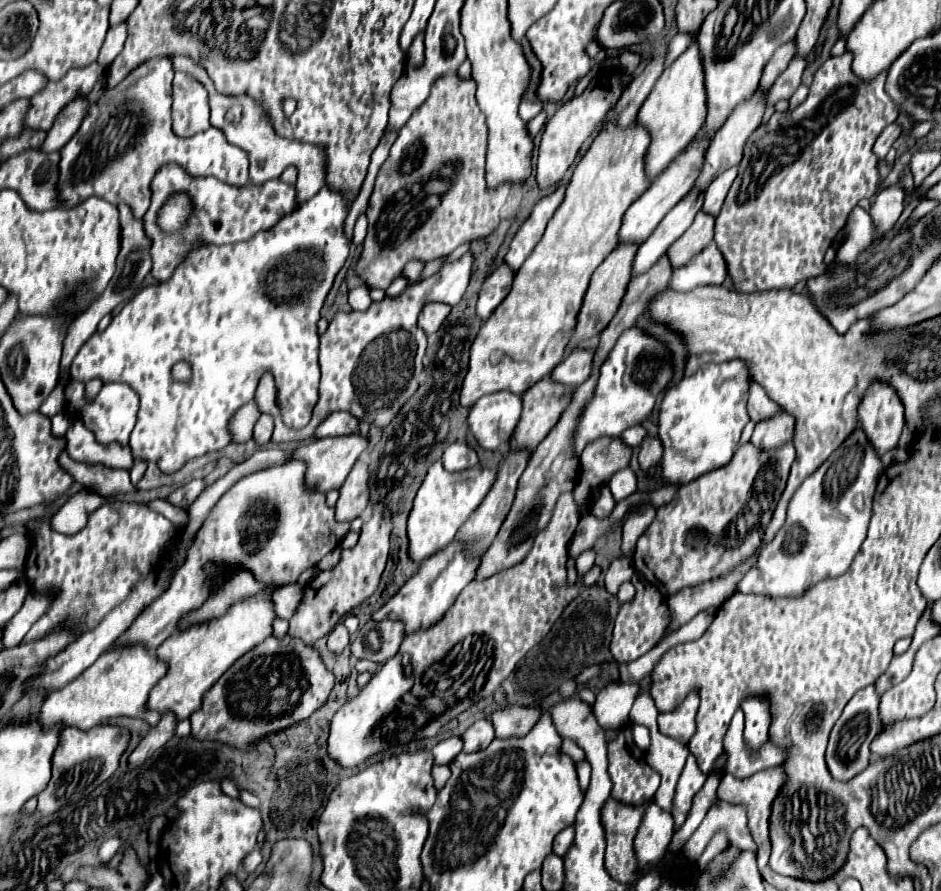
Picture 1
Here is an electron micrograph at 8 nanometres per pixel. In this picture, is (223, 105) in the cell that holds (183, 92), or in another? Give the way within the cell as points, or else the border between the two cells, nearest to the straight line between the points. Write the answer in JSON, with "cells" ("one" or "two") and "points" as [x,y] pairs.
{"cells":"two","points":[[175,71],[191,74],[208,91],[211,127]]}

